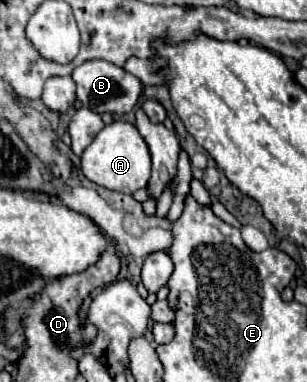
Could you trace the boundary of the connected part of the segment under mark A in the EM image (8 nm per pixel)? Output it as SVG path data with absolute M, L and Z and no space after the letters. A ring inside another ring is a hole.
M113 121L105 125L93 143L83 151L81 155L81 171L83 175L111 191L133 195L137 189L145 187L151 177L151 155L147 149L147 143L139 135L137 127L127 121Z

